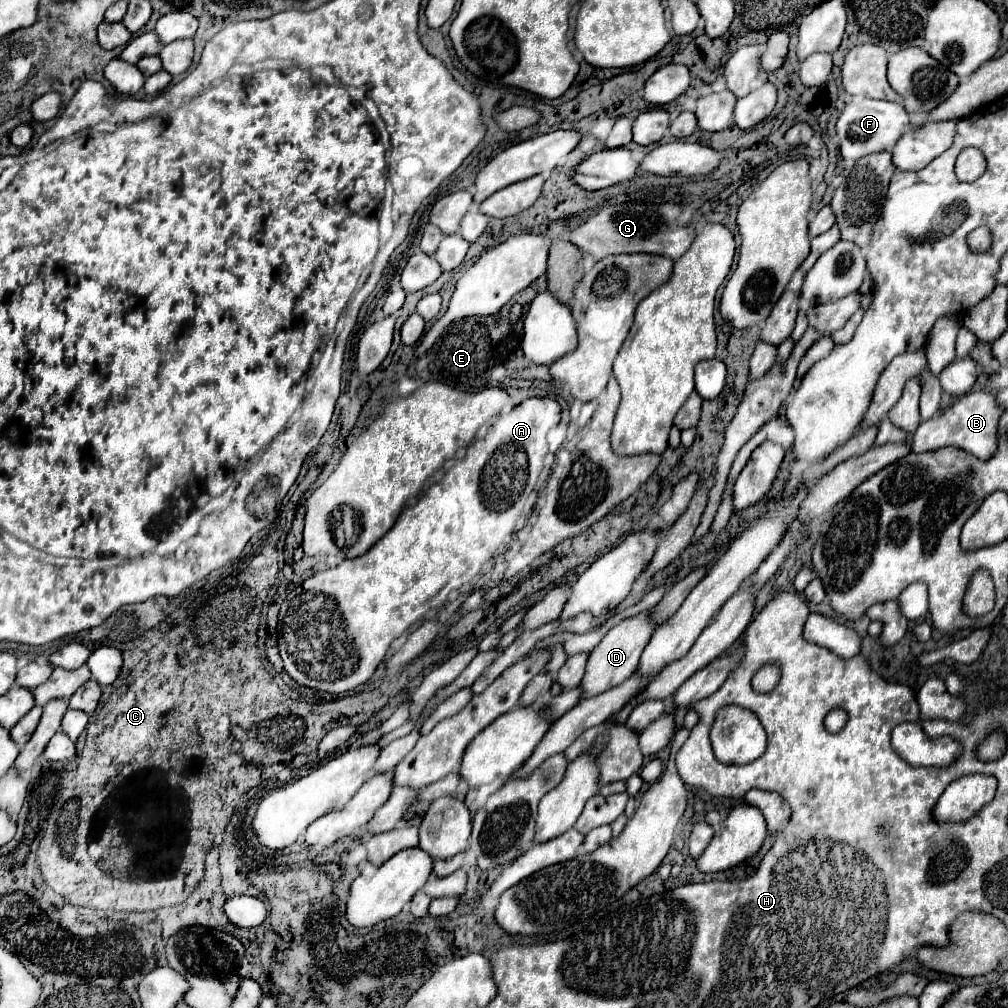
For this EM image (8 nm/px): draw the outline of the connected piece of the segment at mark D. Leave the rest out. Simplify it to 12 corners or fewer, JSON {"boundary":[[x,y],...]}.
{"boundary":[[647,612],[621,620],[593,648],[581,700],[637,670],[651,632]]}

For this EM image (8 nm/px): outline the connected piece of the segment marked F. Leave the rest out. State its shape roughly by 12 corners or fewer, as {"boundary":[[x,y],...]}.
{"boundary":[[853,100],[837,120],[843,158],[891,150],[909,128],[899,102]]}

